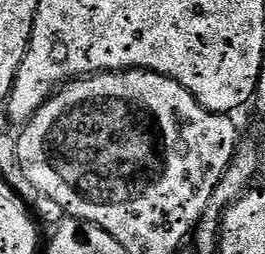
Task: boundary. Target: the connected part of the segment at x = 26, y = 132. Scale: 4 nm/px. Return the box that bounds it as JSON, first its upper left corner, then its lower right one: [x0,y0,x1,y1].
[16,70,239,229]

